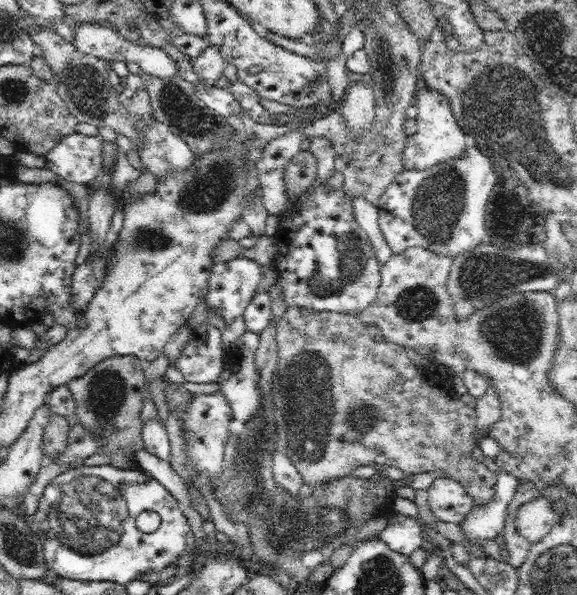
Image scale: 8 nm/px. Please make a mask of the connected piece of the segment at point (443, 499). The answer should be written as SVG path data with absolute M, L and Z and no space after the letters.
M443 476L436 478L434 483L426 490L428 494L428 504L433 514L442 522L453 523L461 526L463 519L469 514L474 506L473 497L466 491L459 481Z

